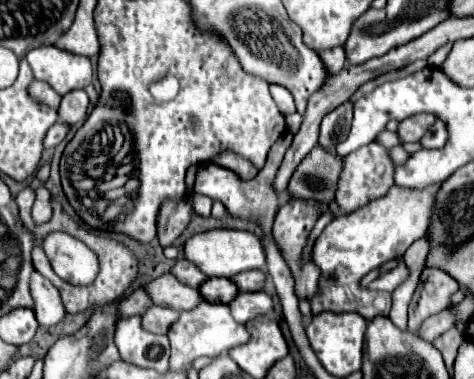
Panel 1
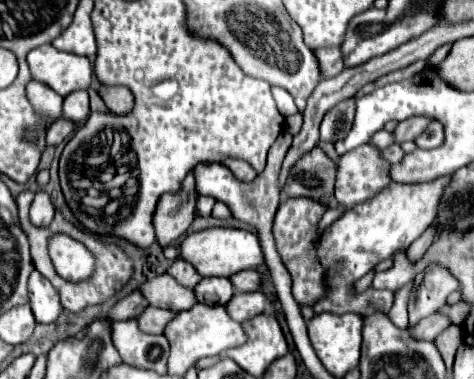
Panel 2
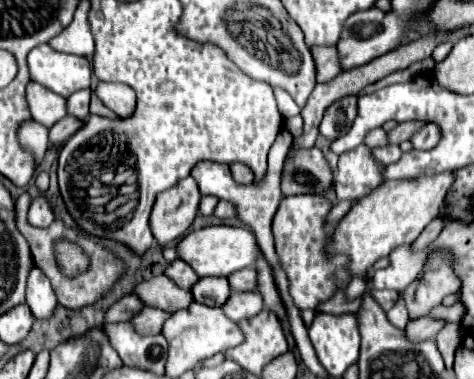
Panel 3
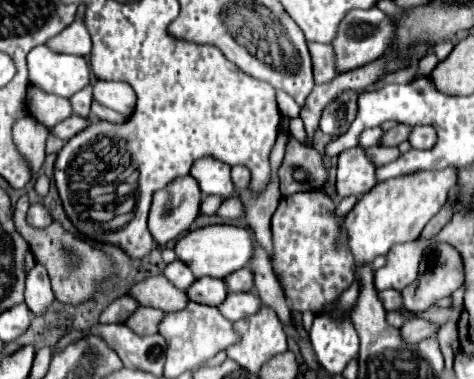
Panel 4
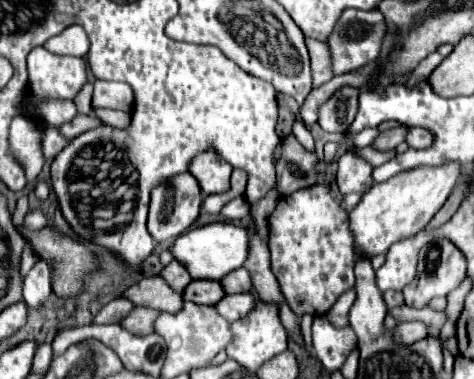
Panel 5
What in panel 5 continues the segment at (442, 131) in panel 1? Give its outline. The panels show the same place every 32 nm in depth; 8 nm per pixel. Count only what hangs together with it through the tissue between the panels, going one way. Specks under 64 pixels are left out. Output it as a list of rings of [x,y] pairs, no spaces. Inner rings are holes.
[[[408,128],[406,142],[412,148],[428,148],[428,144],[432,144],[432,134],[424,128]]]

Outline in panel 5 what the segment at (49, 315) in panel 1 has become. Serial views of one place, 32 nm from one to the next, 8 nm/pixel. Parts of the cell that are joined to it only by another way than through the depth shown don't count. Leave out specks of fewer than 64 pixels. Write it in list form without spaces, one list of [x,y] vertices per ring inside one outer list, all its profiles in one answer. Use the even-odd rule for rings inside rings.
[[[38,260],[34,268],[28,272],[28,276],[24,278],[24,288],[22,288],[24,302],[36,308],[50,296],[50,292],[52,292],[52,286],[50,286],[48,264],[44,260]]]

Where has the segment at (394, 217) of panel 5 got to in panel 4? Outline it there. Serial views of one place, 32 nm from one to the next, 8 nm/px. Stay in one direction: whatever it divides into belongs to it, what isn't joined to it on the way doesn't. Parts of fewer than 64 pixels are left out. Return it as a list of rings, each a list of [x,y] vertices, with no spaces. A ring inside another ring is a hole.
[[[450,166],[434,172],[422,170],[412,172],[410,176],[390,178],[386,182],[376,184],[368,194],[364,194],[344,220],[344,230],[350,236],[350,248],[356,266],[372,264],[376,256],[386,256],[394,242],[400,244],[418,238],[430,218],[444,206],[448,192],[456,186],[456,182],[458,168]]]

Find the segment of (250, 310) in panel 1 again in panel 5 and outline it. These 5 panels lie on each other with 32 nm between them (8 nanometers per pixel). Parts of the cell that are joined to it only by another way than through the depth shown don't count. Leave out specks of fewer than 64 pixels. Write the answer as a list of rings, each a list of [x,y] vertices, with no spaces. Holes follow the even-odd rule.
[[[252,292],[246,294],[226,294],[220,304],[216,304],[216,310],[220,312],[222,318],[226,318],[228,322],[236,322],[240,318],[244,318],[252,308],[254,308],[254,296]]]

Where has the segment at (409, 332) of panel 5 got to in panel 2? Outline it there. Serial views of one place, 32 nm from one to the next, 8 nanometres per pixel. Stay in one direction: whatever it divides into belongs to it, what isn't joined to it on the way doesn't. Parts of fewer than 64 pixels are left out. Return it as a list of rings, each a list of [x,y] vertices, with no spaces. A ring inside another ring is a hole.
[[[432,314],[432,316],[428,316],[428,318],[422,318],[420,324],[408,328],[408,332],[410,332],[416,340],[434,340],[448,324],[450,324],[450,320],[448,320],[446,316]]]

